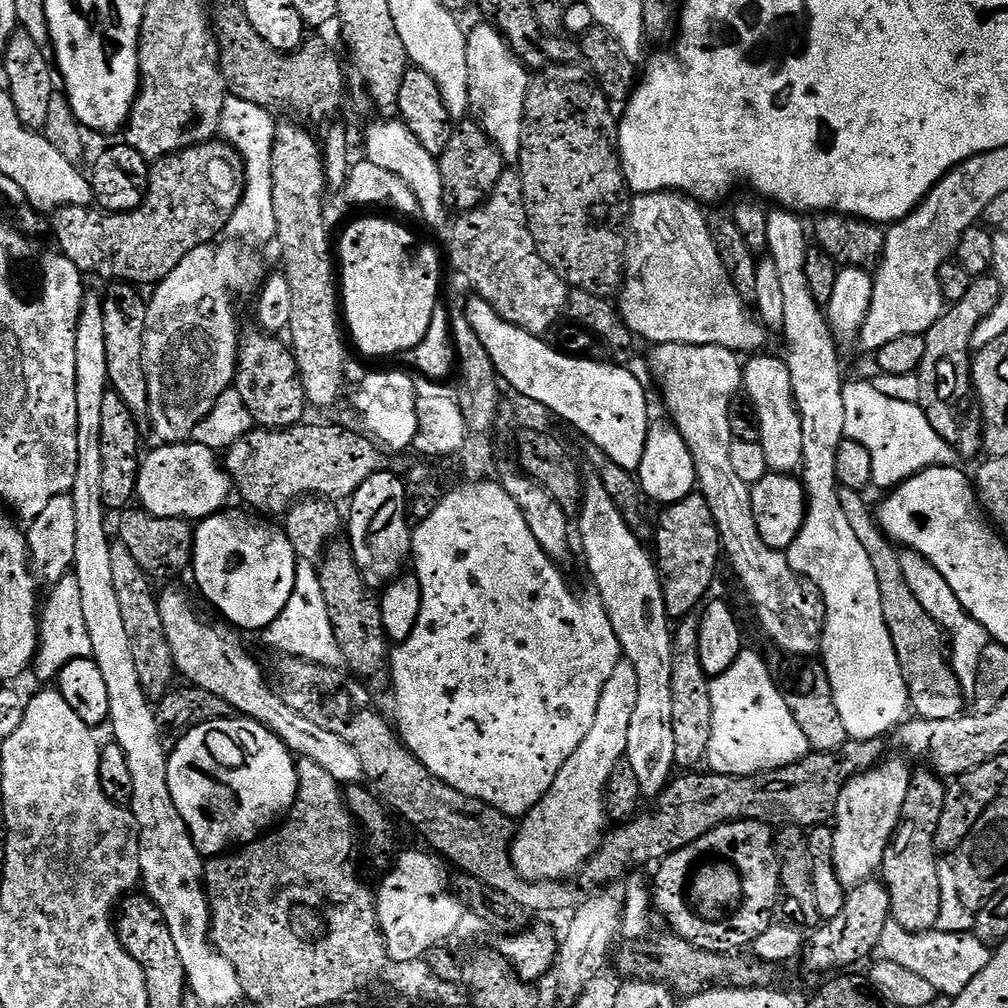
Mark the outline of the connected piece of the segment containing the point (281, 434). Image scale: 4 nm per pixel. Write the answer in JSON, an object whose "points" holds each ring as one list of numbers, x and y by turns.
{"points":[[301,422,293,428,256,426,228,447,222,463,232,477,238,496,240,492,250,507,260,512,284,514,298,498,347,501,356,493,358,486,366,482,366,478,385,467,385,453,375,439,359,436,336,424,308,423]]}

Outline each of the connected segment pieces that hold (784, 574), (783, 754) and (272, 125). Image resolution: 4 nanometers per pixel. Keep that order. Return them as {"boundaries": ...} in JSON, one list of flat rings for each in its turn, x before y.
{"boundaries":[[[657,344,651,349,650,363,655,383,667,405,667,415,675,424,692,455,696,469,695,483,700,484,699,495,706,498,710,506,710,514,714,514,714,522,718,526,723,555,732,563,736,576,742,583,748,584,748,596,756,607,756,616,764,627,764,632,784,652,792,656,812,656,821,651,823,619,818,615,818,608,800,589,801,581,792,567,788,565,788,557,779,548,766,546,762,542,762,534,758,534,758,522,754,522,752,509,752,490,738,474,734,474,734,465,730,463,730,446,733,439,730,434,730,402,742,388,744,369,737,353,722,346,706,346,705,344]],[[741,650,730,670,726,670,720,676,711,677,710,680,712,729,706,764,707,767,712,767,709,769,718,776,757,776,760,772,790,766,810,751,806,734,798,730,798,722,794,722,790,706,786,706,786,698,780,692,777,677,772,677,767,662,758,653,748,651]],[[229,95,222,106,222,118,220,119,219,135,227,143,235,148,240,160,244,163,244,193,242,202,238,202,238,210,230,218,226,232,229,237,243,242,248,246,257,246,270,241,276,234,276,223,274,222,274,194,272,193,272,147,274,146,274,134,276,133,277,121,272,120,273,113,262,106,254,106,254,102,246,102,242,98]]]}

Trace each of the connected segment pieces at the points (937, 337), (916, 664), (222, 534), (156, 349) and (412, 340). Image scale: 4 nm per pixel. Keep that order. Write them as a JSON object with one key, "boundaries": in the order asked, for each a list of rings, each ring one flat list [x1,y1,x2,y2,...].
{"boundaries":[[[991,274,973,279,970,291,962,302,951,305,939,316,934,326,923,333,926,342,926,358,922,358,920,377,920,408,926,414,930,426,938,430,940,437,955,450,957,457,980,456,984,446,984,419,980,413,980,401,972,385,972,339,978,322,994,310,1000,301,1002,289,998,278]],[[840,488,838,502,842,502,842,511,846,514,854,535,858,537,858,542,862,542,862,547,866,549,866,554,870,557,870,566,874,566,874,574,878,574,878,594,882,596,882,618,886,618,886,630,890,630,890,638,894,642,894,654,898,654,898,662,902,666,902,678,908,687,908,703,911,711,922,720,941,720,942,718,954,718,965,711,964,699,966,693,961,688,958,678,954,674,949,657,946,655,946,636,940,627,940,623,930,614,926,614,926,609,922,607,922,602,914,598,914,590,910,590,910,585,906,583,906,574,902,574,902,562,897,545,888,539,888,536,880,528,877,513,870,505,864,501,864,492]],[[221,510,195,525,190,568,191,571,196,571,196,584,200,587,201,594,229,620,225,620,229,625,237,629,263,630,276,621,278,612,283,610,286,602,290,602,296,551,279,527,251,524,248,520,239,520,234,513,228,511]],[[240,242,228,243,232,244,203,244,194,250,190,250,190,254,186,254,186,258,182,258,182,262,178,262,178,266,174,266,174,270,170,270,168,277,155,285,153,292,156,293,154,293,153,296,150,296,150,299,148,300,142,362,146,366,146,386,148,387,148,414,146,420,147,423,152,423,152,428,156,431,156,436,158,438,157,441,166,444,179,444,187,441,192,435,194,426,198,426,198,422,202,422,202,418,206,418,206,414,214,408,214,402,218,402,218,398,225,390,233,387,236,379,238,331,236,332,236,312,232,309,232,299,234,299,235,296,242,295,243,292,255,293,265,279,266,269,264,270,263,266,260,265,260,260,252,253,255,251,253,251,251,247,245,246]],[[356,220,352,225,349,226,348,229,345,230,344,233,341,234,340,240,338,236,338,284,342,289,342,316,346,321,347,331,350,333,350,340,356,343,356,348,360,352,365,352,368,356,396,356,399,357,401,354,408,352,414,346,418,346,418,342,422,342,422,338,426,338,426,330,430,330,430,318,434,314,434,310,438,307,438,301,436,300,440,296,440,260,442,264,442,256,435,252,434,249,431,248,430,245,427,244,424,240,419,240,418,237,415,236,414,233,411,232,408,228,403,228,400,224,395,224,392,220]]]}

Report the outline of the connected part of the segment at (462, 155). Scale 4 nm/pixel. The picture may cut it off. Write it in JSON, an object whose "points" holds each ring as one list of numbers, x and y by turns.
{"points":[[464,118,453,127,450,142,446,150,438,158,442,186,444,187,444,202,453,213,469,212,478,207,494,190,498,178,506,170,504,156,494,146,494,142,486,134,480,123,472,118]]}

